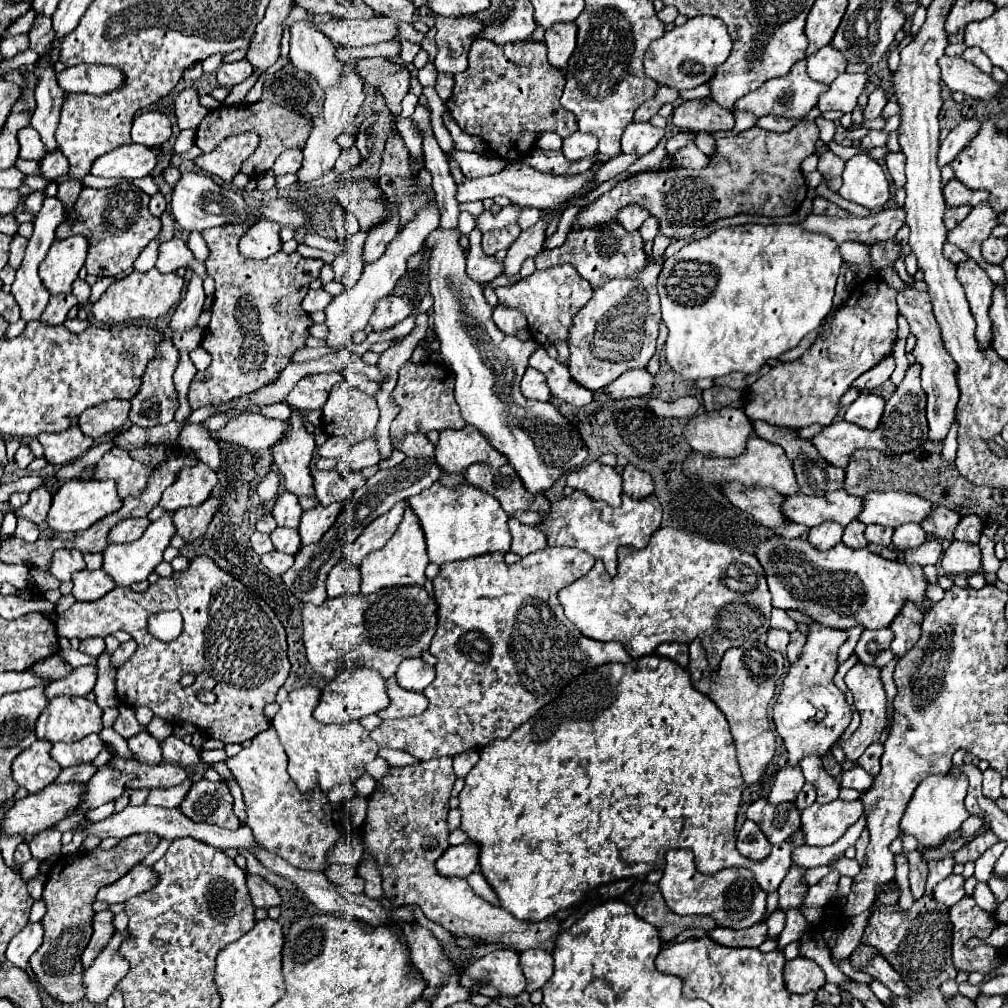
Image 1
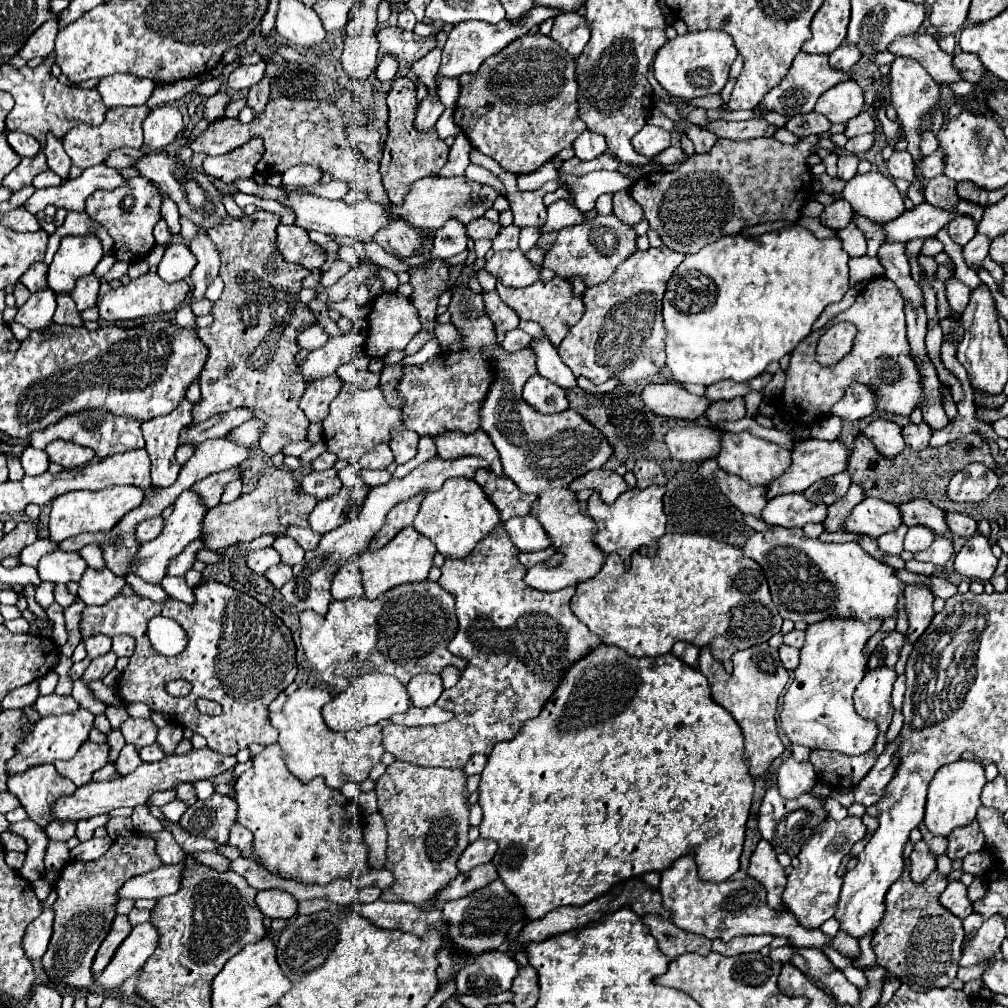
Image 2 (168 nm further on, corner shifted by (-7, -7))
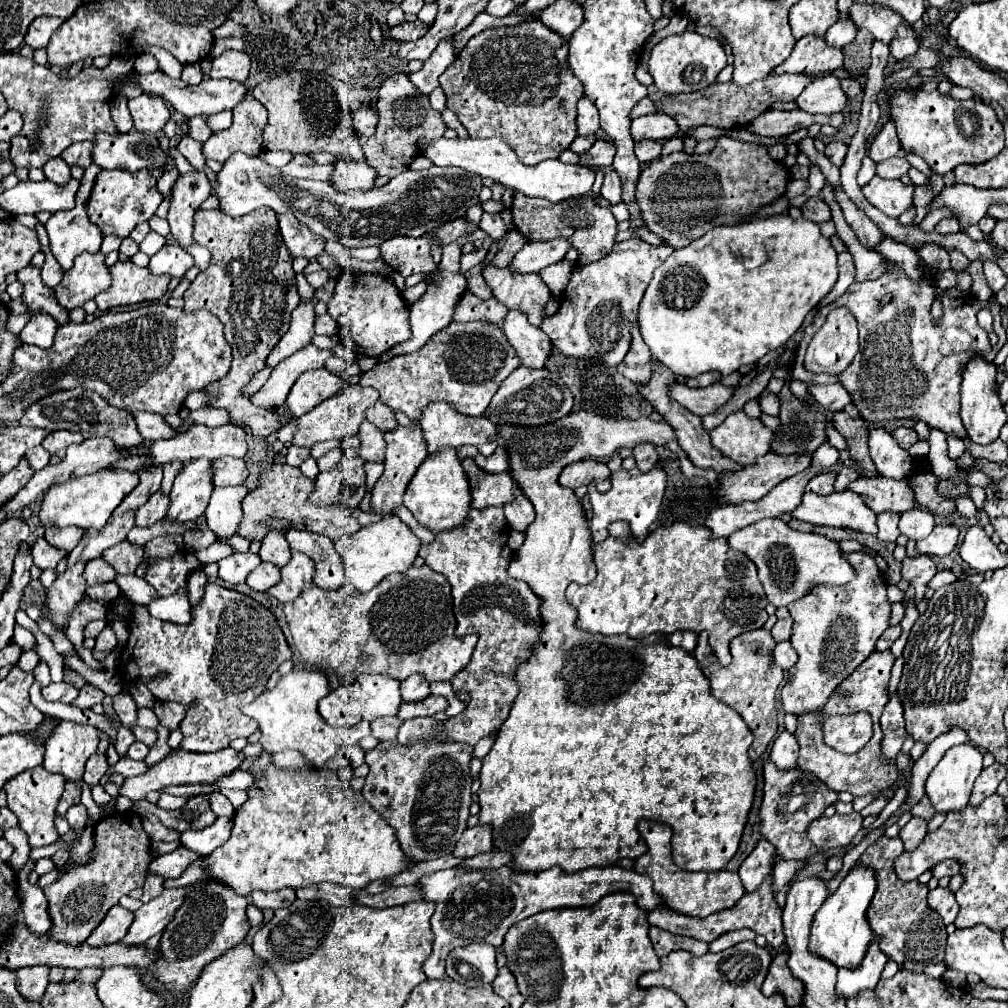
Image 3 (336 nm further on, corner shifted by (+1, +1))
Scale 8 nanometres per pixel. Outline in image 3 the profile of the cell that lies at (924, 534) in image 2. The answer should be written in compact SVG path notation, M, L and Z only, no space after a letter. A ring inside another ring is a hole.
M913 508L913 510L901 514L899 530L909 540L923 540L925 536L931 534L933 528L935 528L935 516L929 510Z

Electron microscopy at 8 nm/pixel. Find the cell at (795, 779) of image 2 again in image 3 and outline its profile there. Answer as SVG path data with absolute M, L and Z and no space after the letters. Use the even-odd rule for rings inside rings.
M783 730L777 736L777 740L773 742L771 760L777 764L777 768L789 770L789 768L795 768L795 764L797 764L797 752L799 752L797 738L791 732Z

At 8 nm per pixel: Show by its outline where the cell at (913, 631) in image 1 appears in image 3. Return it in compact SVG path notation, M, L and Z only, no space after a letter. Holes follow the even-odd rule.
M921 554L921 556L915 556L915 558L905 558L903 560L903 570L901 570L901 576L905 580L911 582L911 586L915 588L915 602L923 600L923 594L927 590L927 582L935 576L937 572L937 564L933 558Z

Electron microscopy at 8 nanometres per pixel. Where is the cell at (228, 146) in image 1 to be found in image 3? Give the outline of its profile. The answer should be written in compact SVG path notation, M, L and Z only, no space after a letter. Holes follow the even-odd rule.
M253 96L239 104L233 110L233 126L215 132L205 144L203 154L205 158L225 162L233 152L241 150L245 154L259 154L263 150L263 130L267 126L267 110L261 102Z

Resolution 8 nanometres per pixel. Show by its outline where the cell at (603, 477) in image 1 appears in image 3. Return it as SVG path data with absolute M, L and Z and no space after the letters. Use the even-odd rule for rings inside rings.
M579 460L579 462L573 462L569 466L565 466L559 474L559 484L561 486L567 486L571 490L579 488L579 486L587 486L591 482L603 482L603 480L609 480L609 468L605 462L599 462L599 460Z

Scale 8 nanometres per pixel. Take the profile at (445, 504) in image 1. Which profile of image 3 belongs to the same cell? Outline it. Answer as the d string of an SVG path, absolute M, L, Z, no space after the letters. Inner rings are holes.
M441 448L439 452L429 454L413 474L403 494L403 506L407 506L431 532L453 530L455 524L461 524L471 510L469 500L469 482L465 480L465 472L461 472L461 460L455 448Z

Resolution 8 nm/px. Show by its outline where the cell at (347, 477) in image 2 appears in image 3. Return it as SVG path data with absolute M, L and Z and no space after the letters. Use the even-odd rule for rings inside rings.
M333 448L333 450L329 450L329 452L323 454L321 458L317 458L317 466L319 466L319 470L323 472L323 470L329 470L329 468L337 466L337 460L341 460L341 456L343 456L341 448Z

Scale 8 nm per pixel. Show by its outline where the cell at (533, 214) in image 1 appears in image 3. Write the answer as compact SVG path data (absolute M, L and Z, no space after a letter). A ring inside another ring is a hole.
M445 108L445 110L441 112L441 118L443 118L443 122L445 122L448 128L453 128L456 131L457 136L459 138L469 137L467 131L465 130L463 125L459 122L459 120L457 120L457 116L455 116L453 112L449 112L449 110Z

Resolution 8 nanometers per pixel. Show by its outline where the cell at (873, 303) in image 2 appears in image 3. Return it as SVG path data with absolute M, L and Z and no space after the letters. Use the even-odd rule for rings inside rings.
M897 266L893 272L881 274L881 278L861 284L851 284L847 292L837 298L833 304L821 308L815 314L815 320L805 328L803 340L797 346L797 358L791 376L795 380L811 384L833 384L839 382L849 390L853 404L867 422L887 422L899 418L923 420L929 428L937 428L945 434L965 438L965 426L959 418L959 386L965 364L973 356L983 356L987 362L993 362L995 354L1005 344L1005 330L999 320L1001 306L993 300L981 302L977 298L953 298L947 300L935 280L923 276L921 280L911 280L905 276L903 268ZM891 294L893 300L885 306L879 306L879 300ZM935 298L945 300L943 320L939 326L931 324L931 304ZM845 306L857 320L859 326L859 352L855 354L851 366L839 376L831 374L813 374L803 368L803 356L809 340L825 322L829 310ZM989 308L993 314L993 332L999 336L997 346L989 344L987 332L977 324L977 312Z

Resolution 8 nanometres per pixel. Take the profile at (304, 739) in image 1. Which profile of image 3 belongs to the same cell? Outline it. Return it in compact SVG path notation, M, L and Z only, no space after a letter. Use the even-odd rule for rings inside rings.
M291 670L281 676L273 690L265 690L251 704L243 706L241 712L257 720L261 730L261 744L267 752L299 750L315 768L323 768L329 758L333 758L345 744L357 744L363 736L369 736L369 724L353 724L347 728L333 728L325 724L317 712L317 702L331 692L329 680L323 672L317 670Z

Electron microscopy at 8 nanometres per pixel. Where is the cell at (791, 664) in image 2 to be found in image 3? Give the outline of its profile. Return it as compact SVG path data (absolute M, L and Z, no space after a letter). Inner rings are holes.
M779 642L777 648L775 648L775 652L773 652L773 660L775 660L775 664L779 668L789 670L797 662L797 652L793 650L791 642Z

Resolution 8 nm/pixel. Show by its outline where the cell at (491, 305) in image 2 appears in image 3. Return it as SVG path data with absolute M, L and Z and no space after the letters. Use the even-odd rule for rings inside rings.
M481 264L473 266L471 270L467 270L465 276L467 276L467 282L469 282L469 292L471 292L471 294L475 294L475 296L481 298L481 300L493 298L491 288L485 284L485 280L483 280L483 276L481 276Z

